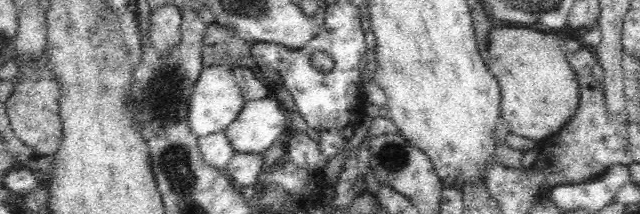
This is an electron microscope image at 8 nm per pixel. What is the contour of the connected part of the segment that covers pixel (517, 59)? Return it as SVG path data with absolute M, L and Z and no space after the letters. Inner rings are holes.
M495 27L489 32L489 58L486 65L489 72L497 77L501 87L501 117L509 123L509 131L539 143L547 136L564 127L579 105L579 82L566 58L564 49L559 48L556 35L544 33L534 28Z

